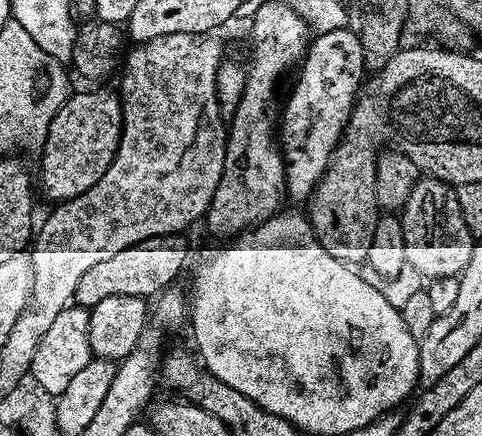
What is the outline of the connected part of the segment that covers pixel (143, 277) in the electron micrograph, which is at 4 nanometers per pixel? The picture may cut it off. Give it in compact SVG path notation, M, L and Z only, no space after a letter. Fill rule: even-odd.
M187 236L151 237L138 242L134 247L126 247L126 251L118 251L118 255L110 255L103 263L94 263L86 275L78 282L75 304L91 307L102 303L102 299L110 299L112 295L134 295L145 299L155 298L177 280L176 276L184 269L188 261Z

